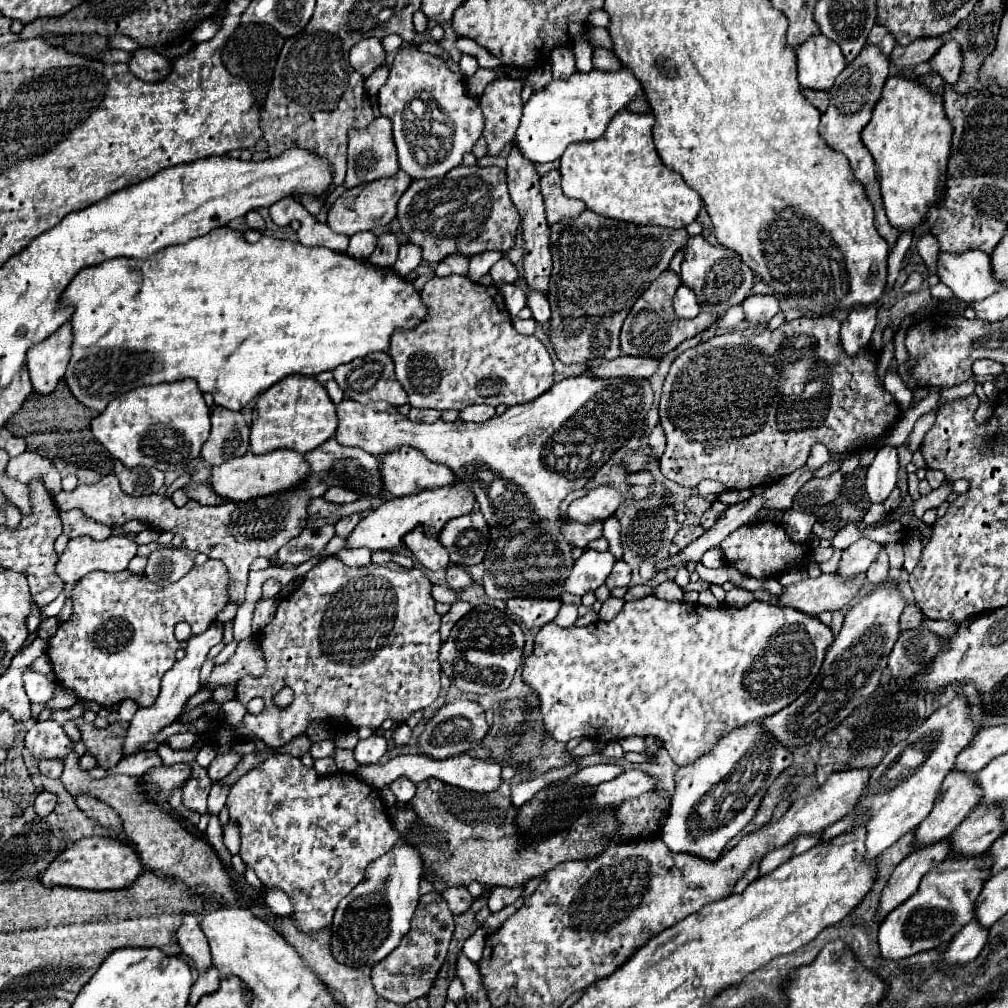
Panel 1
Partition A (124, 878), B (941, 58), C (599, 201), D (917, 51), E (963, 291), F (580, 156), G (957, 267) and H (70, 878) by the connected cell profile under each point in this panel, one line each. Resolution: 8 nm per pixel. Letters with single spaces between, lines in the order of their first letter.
A H
B
C F
D
E G

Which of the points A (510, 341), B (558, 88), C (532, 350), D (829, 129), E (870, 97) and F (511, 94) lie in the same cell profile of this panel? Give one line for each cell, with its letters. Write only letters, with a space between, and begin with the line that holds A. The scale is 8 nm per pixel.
A C
B
D E
F

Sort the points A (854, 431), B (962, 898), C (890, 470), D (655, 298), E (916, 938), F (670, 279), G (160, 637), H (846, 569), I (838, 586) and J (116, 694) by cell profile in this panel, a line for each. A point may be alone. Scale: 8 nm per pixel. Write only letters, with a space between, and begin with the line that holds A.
A
B E
C
D F
G J
H
I

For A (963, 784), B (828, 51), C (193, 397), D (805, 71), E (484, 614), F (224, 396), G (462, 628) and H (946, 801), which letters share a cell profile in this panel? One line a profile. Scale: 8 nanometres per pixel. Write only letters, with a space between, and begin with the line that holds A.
A H
B D
C
E G
F

